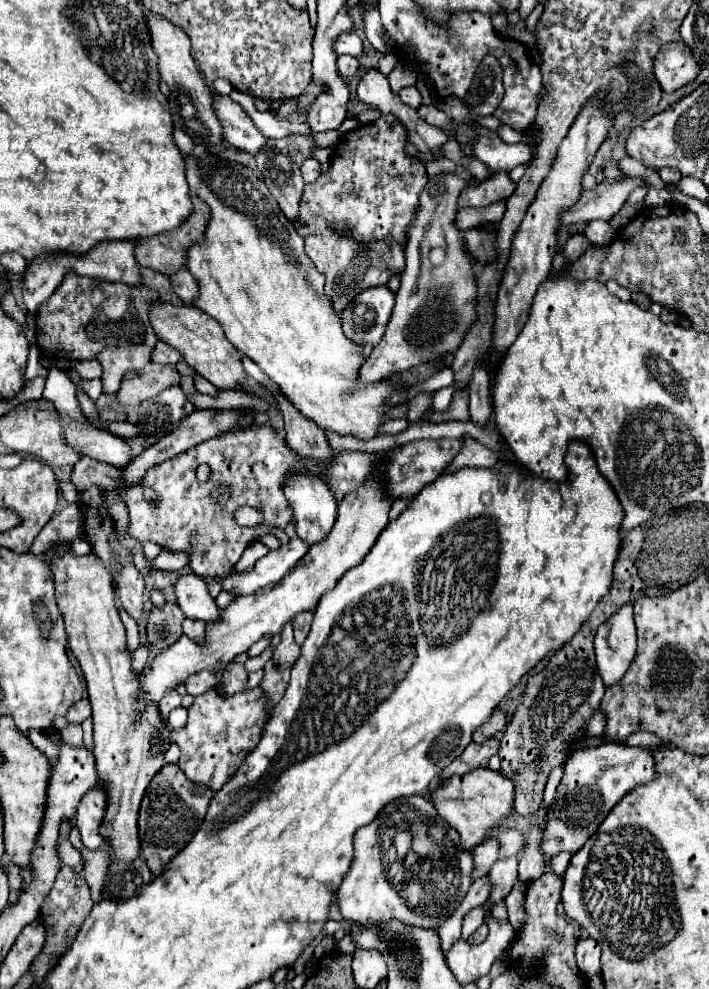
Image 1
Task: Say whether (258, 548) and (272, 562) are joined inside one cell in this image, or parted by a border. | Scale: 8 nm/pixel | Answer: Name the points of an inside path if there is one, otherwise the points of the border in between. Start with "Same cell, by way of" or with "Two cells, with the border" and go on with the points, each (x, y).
Two cells, with the border (235, 571), (245, 572), (271, 551)

